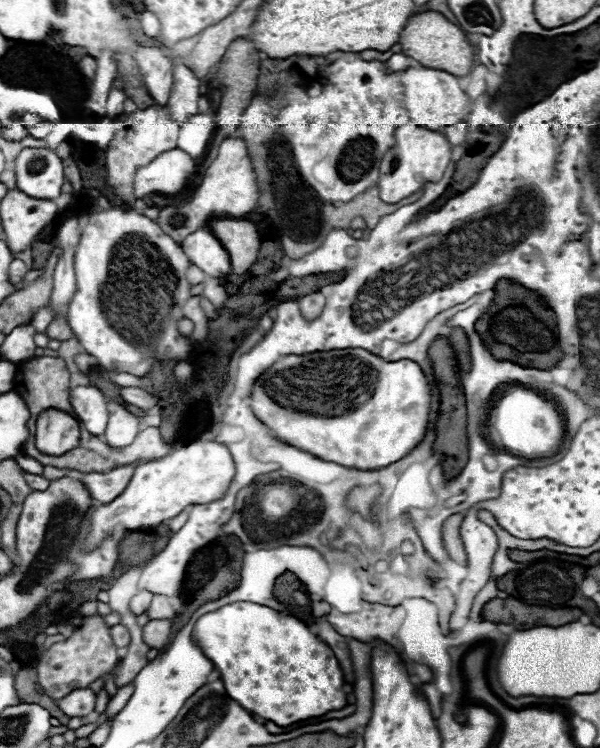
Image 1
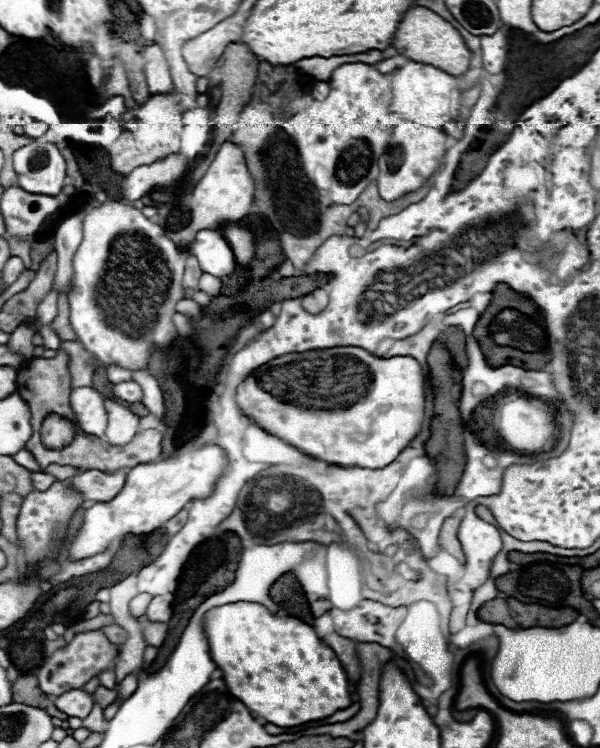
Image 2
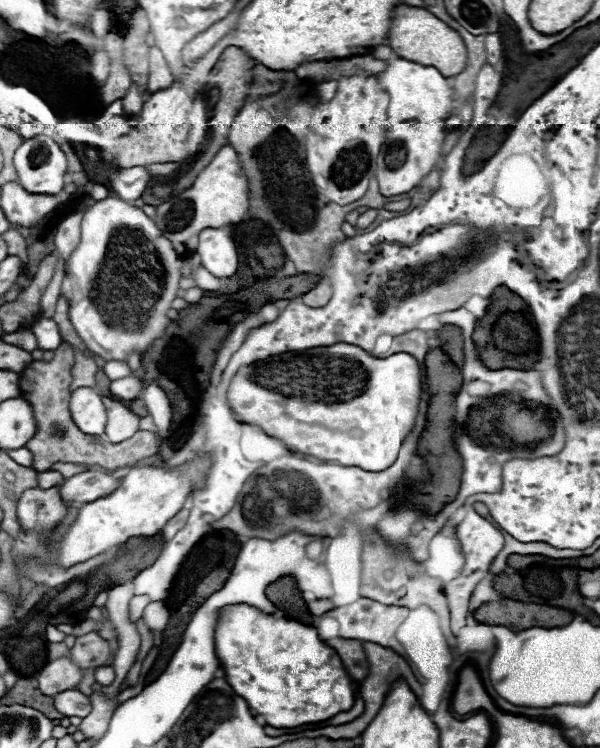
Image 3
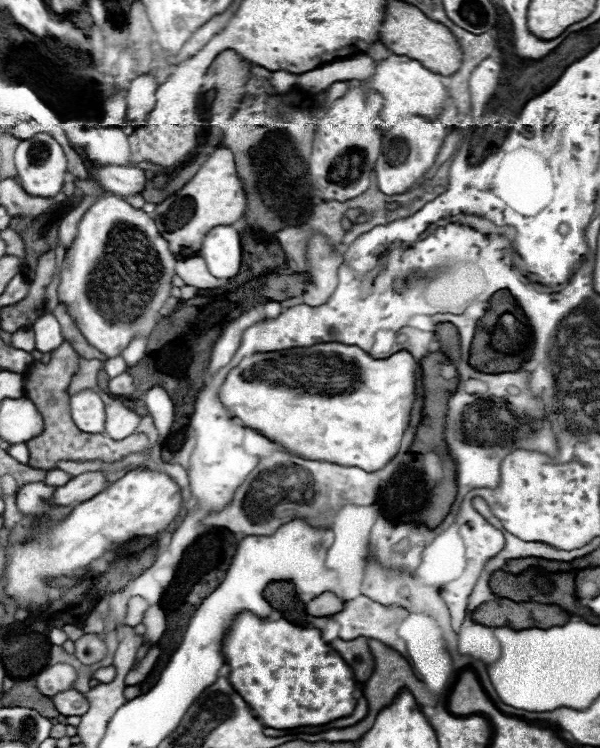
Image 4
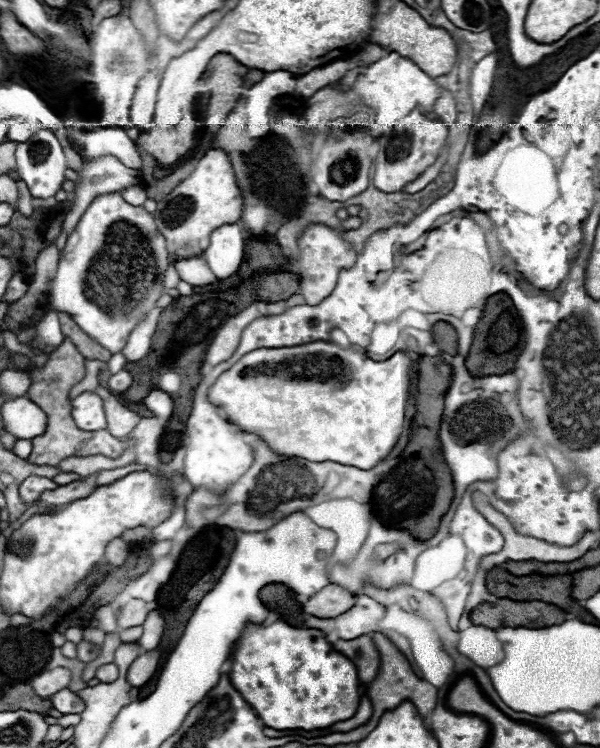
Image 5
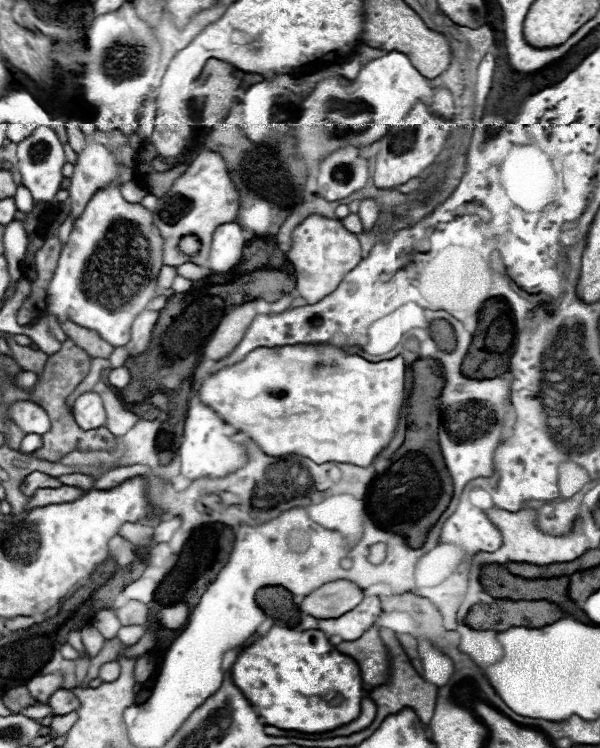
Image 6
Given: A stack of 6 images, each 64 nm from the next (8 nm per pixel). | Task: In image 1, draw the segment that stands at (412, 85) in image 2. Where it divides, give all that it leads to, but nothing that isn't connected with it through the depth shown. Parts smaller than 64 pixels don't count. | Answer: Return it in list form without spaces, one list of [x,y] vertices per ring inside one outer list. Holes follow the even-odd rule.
[[[406,68],[402,70],[402,88],[404,88],[404,98],[402,104],[410,116],[410,120],[426,130],[442,132],[448,124],[460,124],[466,120],[470,114],[472,102],[468,100],[466,92],[460,88],[458,78],[444,72],[444,70],[434,70],[434,68]]]

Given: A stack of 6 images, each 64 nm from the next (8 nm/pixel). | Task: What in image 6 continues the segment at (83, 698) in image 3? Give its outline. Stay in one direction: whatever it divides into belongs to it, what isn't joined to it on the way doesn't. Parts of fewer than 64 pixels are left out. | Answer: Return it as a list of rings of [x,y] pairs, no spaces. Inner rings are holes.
[[[60,688],[58,692],[54,692],[54,696],[50,696],[48,706],[52,708],[52,716],[42,718],[42,724],[44,724],[44,726],[48,726],[48,722],[50,722],[54,716],[64,716],[64,714],[74,712],[74,710],[80,706],[80,702],[78,702],[76,696],[72,694],[72,690]]]

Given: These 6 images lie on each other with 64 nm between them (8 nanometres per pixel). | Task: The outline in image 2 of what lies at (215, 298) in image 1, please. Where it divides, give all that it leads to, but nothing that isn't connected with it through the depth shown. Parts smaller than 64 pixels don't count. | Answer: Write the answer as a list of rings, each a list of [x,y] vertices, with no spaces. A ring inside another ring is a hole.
[[[204,272],[204,274],[200,276],[198,288],[200,288],[202,292],[210,294],[212,298],[216,298],[216,296],[220,296],[220,290],[222,290],[222,280],[220,280],[220,278],[216,278],[216,276],[210,276],[210,274],[206,274],[206,272]]]

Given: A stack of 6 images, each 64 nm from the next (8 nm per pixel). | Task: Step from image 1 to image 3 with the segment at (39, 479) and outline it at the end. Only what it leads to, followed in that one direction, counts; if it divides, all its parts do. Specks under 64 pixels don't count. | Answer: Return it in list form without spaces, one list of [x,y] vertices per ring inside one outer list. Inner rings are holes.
[[[48,470],[48,472],[42,472],[40,476],[38,476],[40,480],[38,480],[38,486],[40,488],[52,488],[52,486],[62,486],[64,484],[64,476],[60,474],[60,472],[54,472],[54,470]]]

